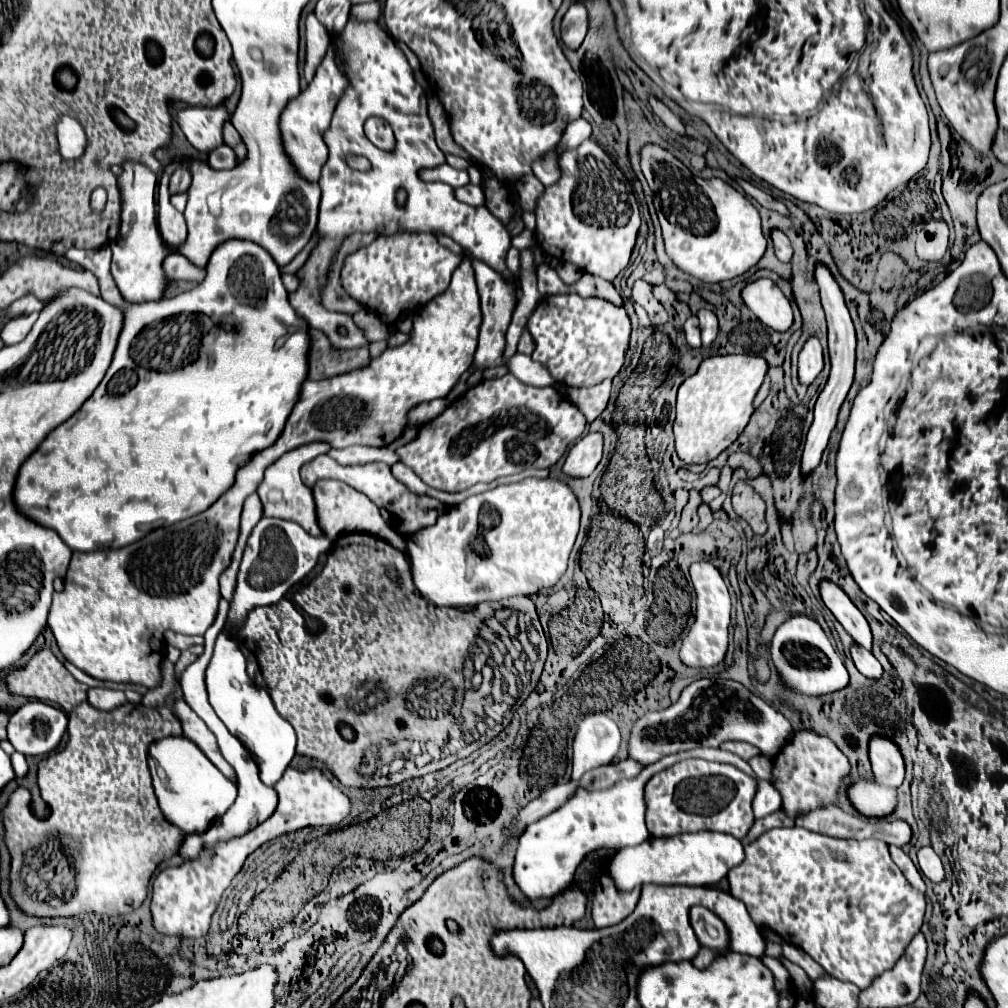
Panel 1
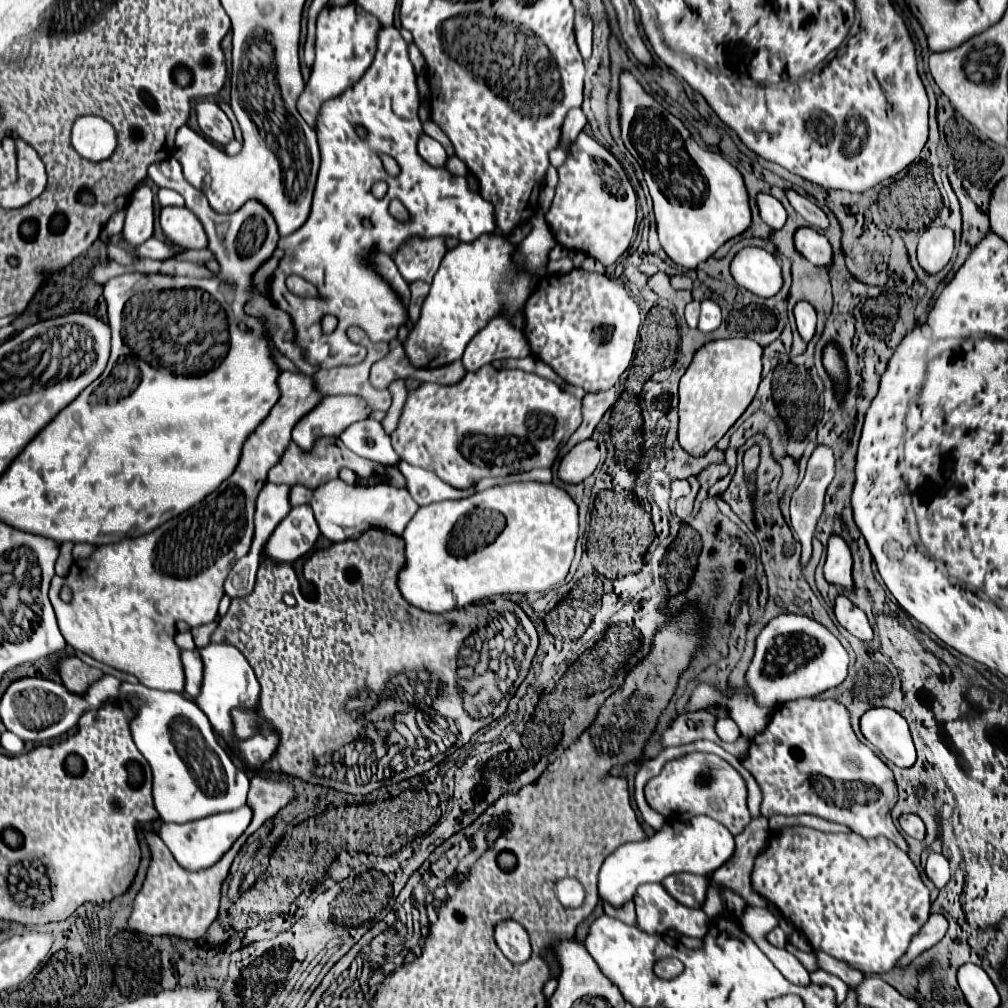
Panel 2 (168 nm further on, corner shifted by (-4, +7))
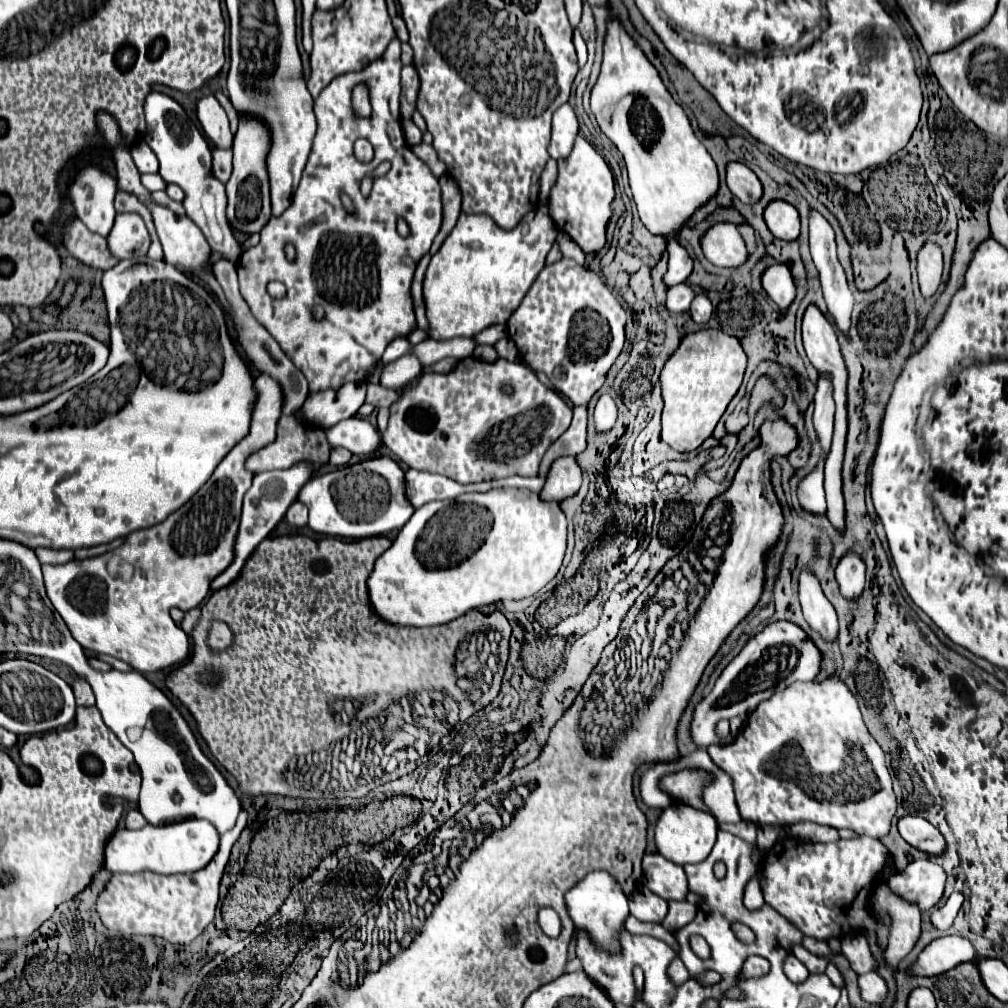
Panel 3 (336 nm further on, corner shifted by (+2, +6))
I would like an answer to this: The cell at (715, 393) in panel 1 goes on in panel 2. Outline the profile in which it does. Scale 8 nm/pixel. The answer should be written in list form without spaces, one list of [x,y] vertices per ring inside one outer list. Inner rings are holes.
[[[748,337],[720,339],[696,351],[680,379],[678,443],[692,457],[706,455],[752,403],[762,375],[762,347]]]

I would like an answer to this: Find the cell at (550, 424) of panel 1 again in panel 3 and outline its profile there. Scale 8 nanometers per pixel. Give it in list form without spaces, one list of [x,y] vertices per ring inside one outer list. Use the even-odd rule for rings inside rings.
[[[474,356],[460,360],[446,374],[424,374],[412,390],[406,390],[404,396],[396,404],[392,404],[390,412],[392,414],[388,430],[384,432],[384,444],[390,448],[390,452],[396,458],[400,458],[408,468],[444,474],[460,484],[508,478],[514,474],[536,476],[544,452],[554,440],[558,440],[564,434],[572,420],[572,408],[554,390],[544,386],[534,374],[534,370],[524,362],[508,362],[504,358],[484,362]],[[504,386],[510,386],[512,394],[504,394]],[[528,414],[532,414],[532,420],[520,420]],[[510,416],[514,418],[514,426],[502,432]],[[510,446],[514,450],[514,458],[510,458]]]

